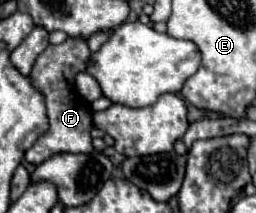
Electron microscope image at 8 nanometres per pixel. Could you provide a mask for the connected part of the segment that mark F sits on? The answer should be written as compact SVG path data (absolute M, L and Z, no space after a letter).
M66 39L60 45L48 45L32 67L32 81L46 97L50 129L26 151L26 161L40 165L56 153L92 153L92 107L74 87L74 77L90 65L90 49L86 39Z

